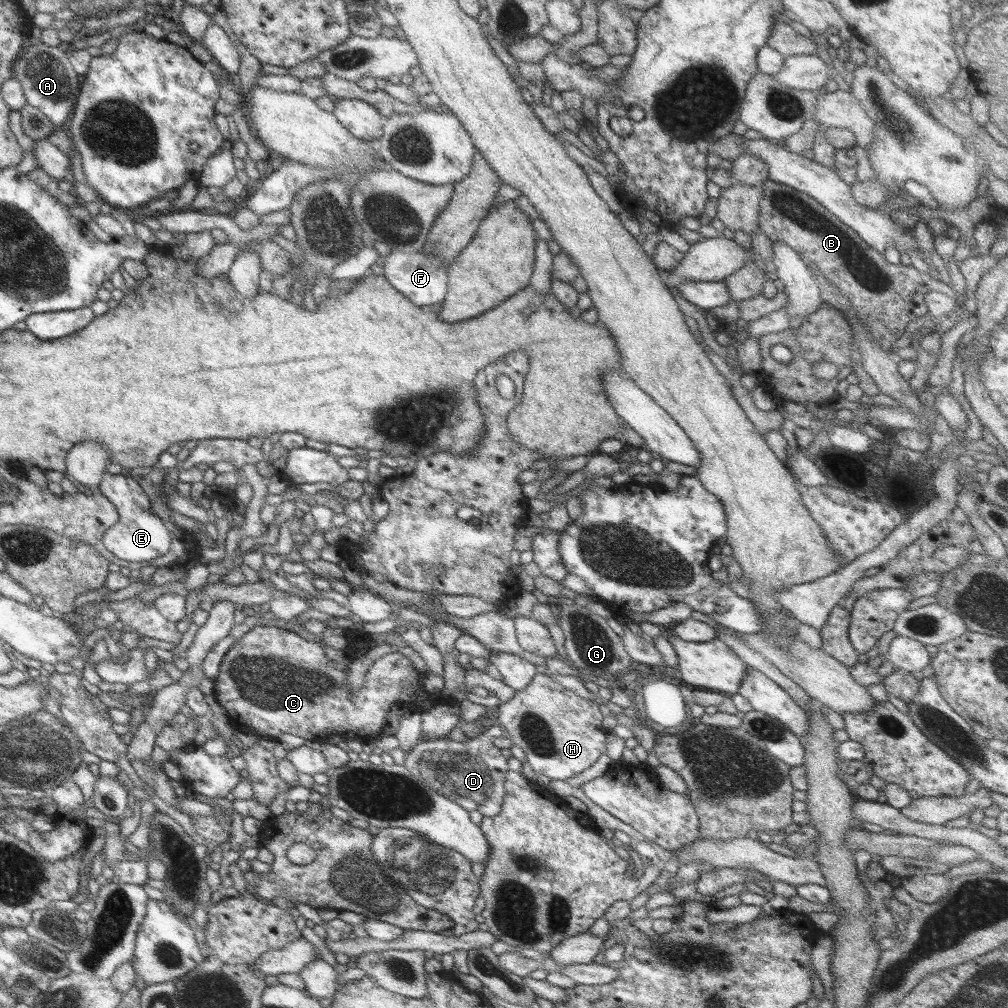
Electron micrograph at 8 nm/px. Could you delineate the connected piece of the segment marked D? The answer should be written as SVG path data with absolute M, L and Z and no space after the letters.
M486 732L466 742L448 738L420 740L405 757L405 768L410 775L428 783L430 788L449 797L468 812L478 810L484 817L489 817L501 811L505 795L505 776L509 771L508 762Z

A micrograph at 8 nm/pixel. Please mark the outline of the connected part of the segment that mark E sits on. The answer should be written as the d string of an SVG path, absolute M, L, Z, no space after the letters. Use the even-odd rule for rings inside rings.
M106 472L99 484L99 491L116 508L119 519L103 534L103 545L116 558L128 562L152 561L156 557L165 555L170 548L171 541L162 522L150 511L152 500L133 476L111 474Z

